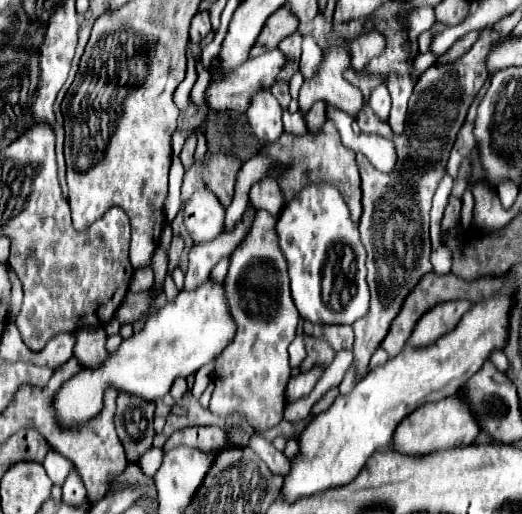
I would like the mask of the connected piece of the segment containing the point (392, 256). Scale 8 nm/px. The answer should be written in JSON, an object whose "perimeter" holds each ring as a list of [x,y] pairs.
{"perimeter":[[[483,30],[473,48],[459,60],[427,68],[415,82],[415,92],[411,94],[411,104],[405,120],[405,132],[401,136],[393,134],[389,128],[383,128],[383,124],[371,124],[371,116],[357,118],[361,132],[381,134],[383,138],[389,138],[397,148],[397,164],[389,174],[379,172],[375,166],[371,166],[367,156],[357,154],[363,188],[363,216],[359,222],[359,232],[361,242],[367,250],[367,282],[371,288],[369,312],[365,318],[353,324],[353,352],[361,376],[365,376],[367,362],[389,332],[389,324],[399,314],[405,296],[411,292],[411,288],[415,288],[423,274],[431,272],[431,198],[439,186],[439,180],[447,174],[449,152],[455,144],[461,124],[465,122],[467,110],[489,76],[485,68],[485,58],[497,40],[499,34]]]}

